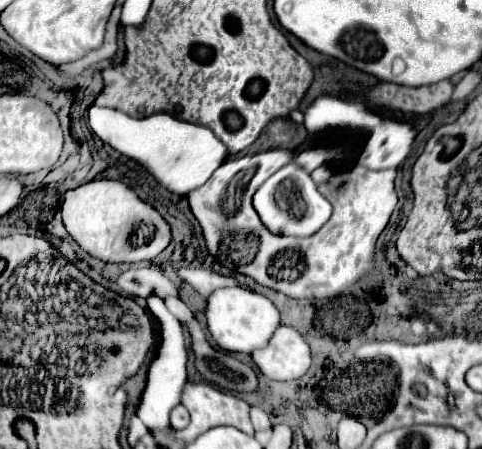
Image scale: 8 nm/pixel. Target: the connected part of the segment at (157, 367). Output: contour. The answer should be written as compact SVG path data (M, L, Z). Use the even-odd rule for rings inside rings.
M156 296L148 298L148 310L154 314L154 318L160 324L160 346L158 346L156 358L152 360L152 364L148 368L148 382L146 382L146 390L142 394L136 416L142 420L147 428L164 432L164 430L171 428L170 412L180 404L182 388L188 384L188 370L186 370L188 350L186 350L186 338L184 338L182 324L166 308L164 300L156 298Z

